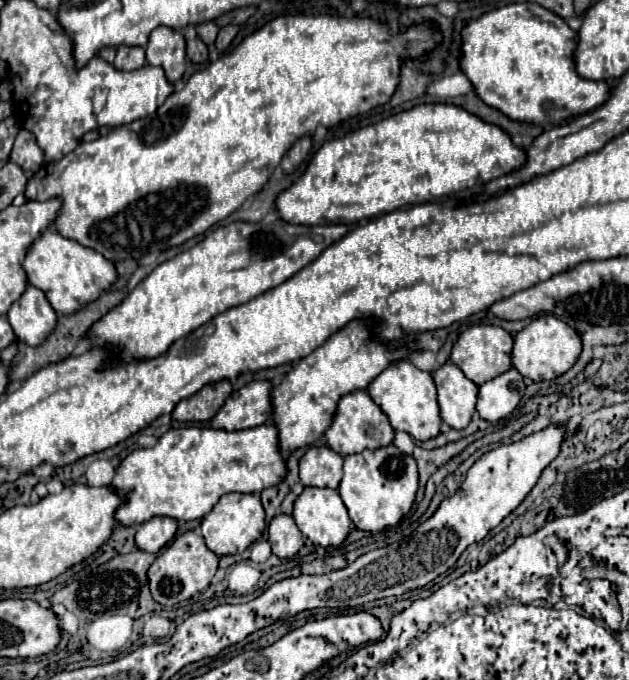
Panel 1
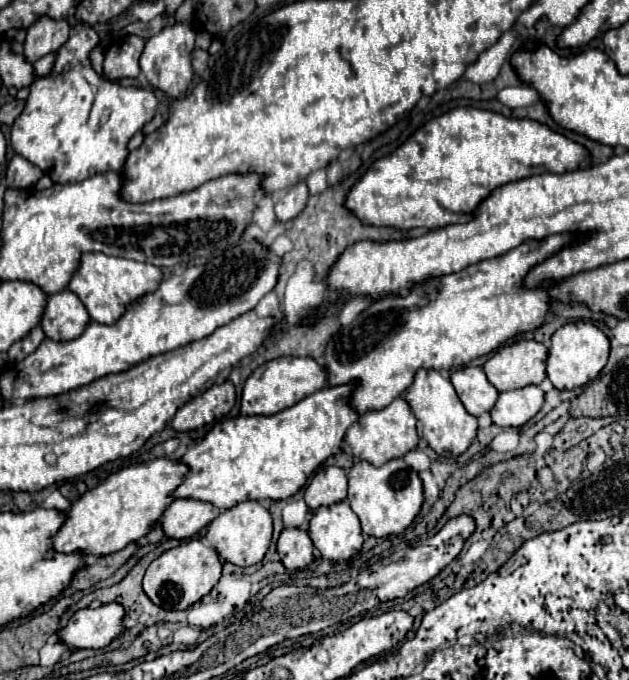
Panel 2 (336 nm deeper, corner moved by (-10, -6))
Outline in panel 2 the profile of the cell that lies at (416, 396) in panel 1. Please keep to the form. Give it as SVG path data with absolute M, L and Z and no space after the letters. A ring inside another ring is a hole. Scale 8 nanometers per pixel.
M418 370L414 384L406 392L406 400L410 402L418 418L420 438L424 438L436 454L456 458L470 448L478 432L478 418L464 408L452 382L444 378L438 370Z

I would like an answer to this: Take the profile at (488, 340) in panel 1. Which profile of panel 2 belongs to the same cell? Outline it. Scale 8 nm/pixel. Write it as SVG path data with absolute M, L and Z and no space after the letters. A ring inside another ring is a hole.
M520 340L500 348L486 364L484 372L498 392L540 384L546 374L548 348L536 340Z

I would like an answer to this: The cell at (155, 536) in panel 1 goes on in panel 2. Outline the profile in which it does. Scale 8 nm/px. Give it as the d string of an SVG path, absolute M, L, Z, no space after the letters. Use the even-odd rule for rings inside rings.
M178 498L168 506L160 524L168 538L188 540L204 526L208 526L218 514L220 508L210 502L196 498Z

